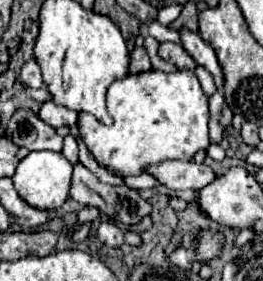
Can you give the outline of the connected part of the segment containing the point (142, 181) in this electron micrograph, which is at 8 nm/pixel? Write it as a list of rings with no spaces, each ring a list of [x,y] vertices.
[[[141,173],[141,175],[135,175],[135,177],[123,177],[123,181],[125,181],[125,185],[129,185],[131,189],[137,189],[137,191],[141,191],[141,189],[151,189],[151,187],[155,187],[155,185],[159,185],[157,183],[157,179],[153,179],[151,175],[145,175],[145,173]]]

